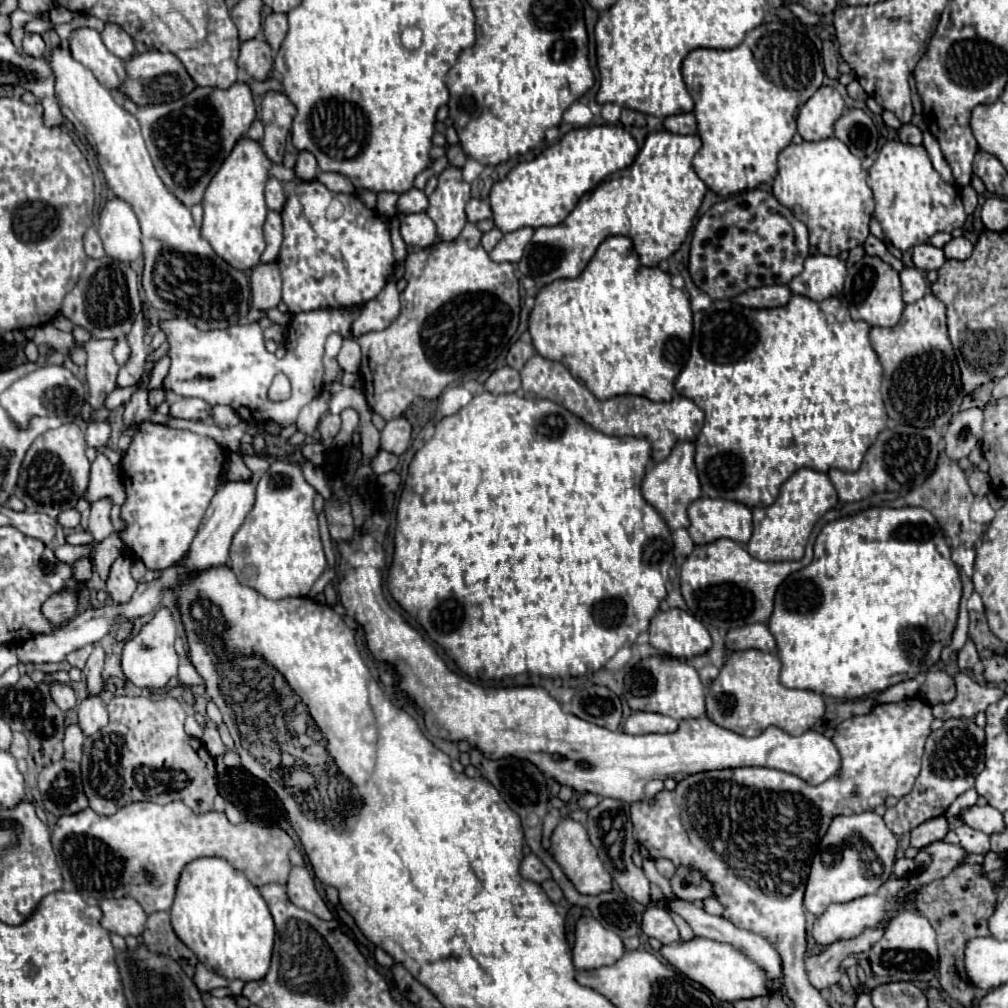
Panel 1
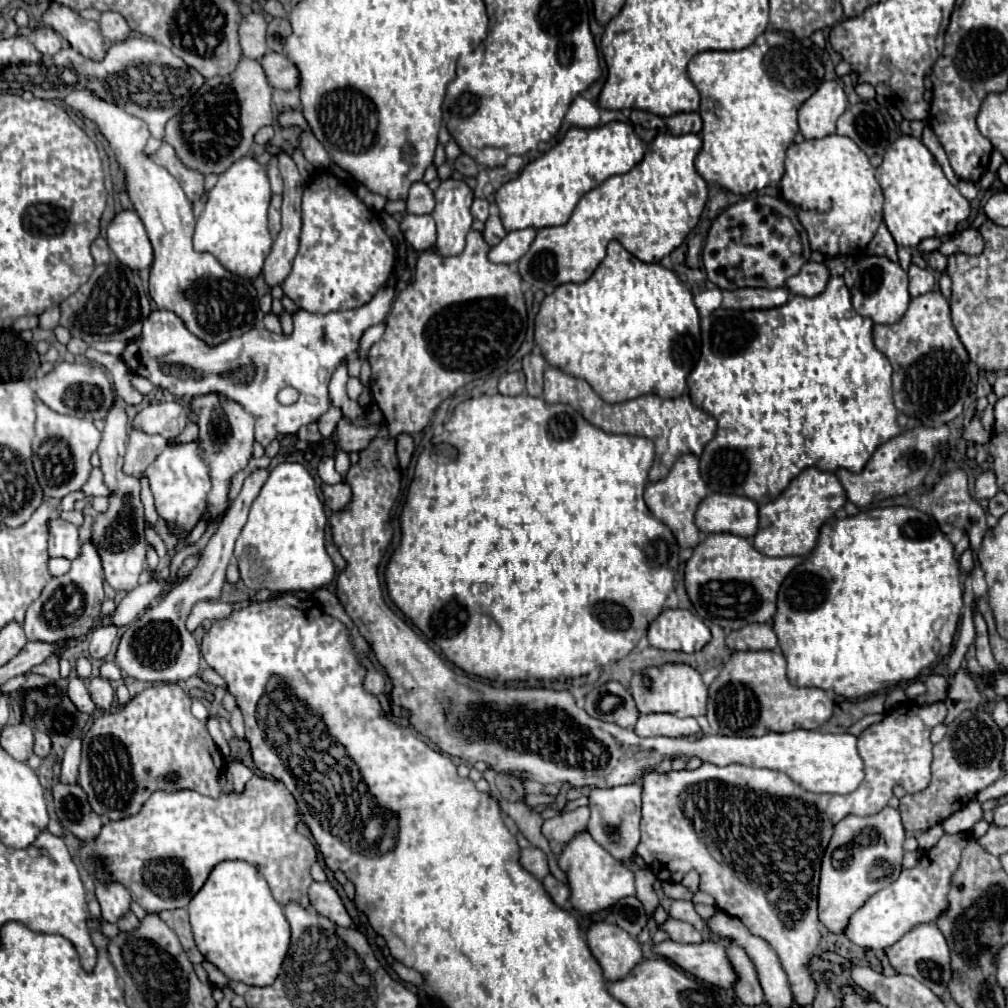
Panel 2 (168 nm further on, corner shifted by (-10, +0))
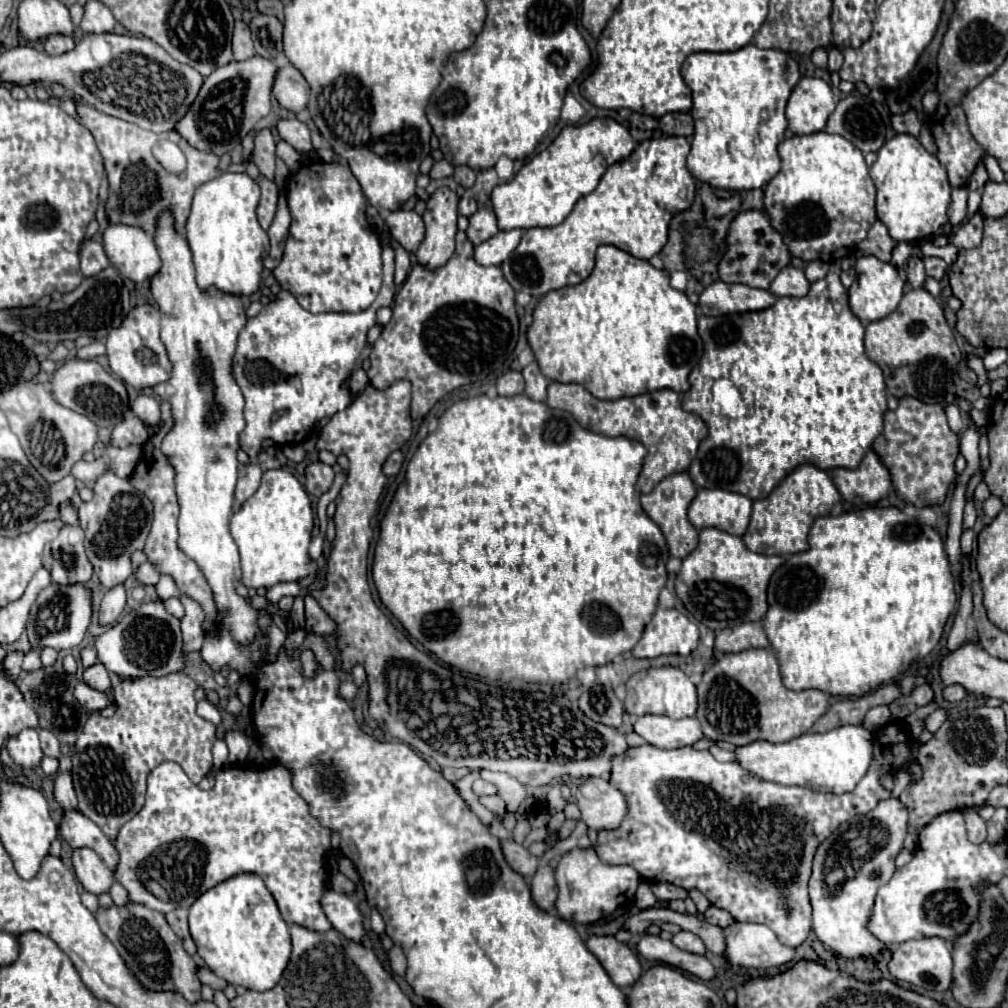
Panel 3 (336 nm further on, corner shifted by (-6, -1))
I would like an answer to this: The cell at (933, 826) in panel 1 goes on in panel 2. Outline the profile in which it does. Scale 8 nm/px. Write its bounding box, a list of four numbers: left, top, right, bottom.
[942,799,984,833]

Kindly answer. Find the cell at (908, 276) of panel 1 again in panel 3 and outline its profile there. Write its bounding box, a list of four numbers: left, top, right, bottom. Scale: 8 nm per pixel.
[906,256,926,288]

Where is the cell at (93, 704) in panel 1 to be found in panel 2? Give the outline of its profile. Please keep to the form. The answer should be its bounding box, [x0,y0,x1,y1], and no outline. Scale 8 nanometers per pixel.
[88,677,114,709]

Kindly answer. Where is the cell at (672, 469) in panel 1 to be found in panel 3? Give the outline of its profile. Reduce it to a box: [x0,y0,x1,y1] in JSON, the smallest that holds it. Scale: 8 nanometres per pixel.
[640,472,698,558]

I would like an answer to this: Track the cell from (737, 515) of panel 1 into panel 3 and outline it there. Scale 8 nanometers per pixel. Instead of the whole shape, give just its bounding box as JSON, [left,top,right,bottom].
[688,490,752,536]

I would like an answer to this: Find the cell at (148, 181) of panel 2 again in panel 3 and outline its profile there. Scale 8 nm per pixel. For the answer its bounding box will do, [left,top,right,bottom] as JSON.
[150,210,258,642]

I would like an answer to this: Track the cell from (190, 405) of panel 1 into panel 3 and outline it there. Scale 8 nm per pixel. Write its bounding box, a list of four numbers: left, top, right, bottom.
[112,414,150,448]

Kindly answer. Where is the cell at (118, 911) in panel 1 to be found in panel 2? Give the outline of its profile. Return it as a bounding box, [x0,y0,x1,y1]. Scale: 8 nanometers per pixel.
[96,883,132,923]

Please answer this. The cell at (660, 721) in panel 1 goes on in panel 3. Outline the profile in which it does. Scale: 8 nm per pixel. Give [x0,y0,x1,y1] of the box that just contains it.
[634,716,704,750]

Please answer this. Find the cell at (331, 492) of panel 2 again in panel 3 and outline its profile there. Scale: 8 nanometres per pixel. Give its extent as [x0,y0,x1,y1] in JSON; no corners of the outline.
[306,462,334,496]

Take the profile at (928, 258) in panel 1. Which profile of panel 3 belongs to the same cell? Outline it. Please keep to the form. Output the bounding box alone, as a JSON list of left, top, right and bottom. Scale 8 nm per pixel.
[924,258,948,280]

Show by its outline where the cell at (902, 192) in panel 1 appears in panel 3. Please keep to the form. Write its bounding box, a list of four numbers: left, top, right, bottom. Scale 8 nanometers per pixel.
[870,134,952,242]

